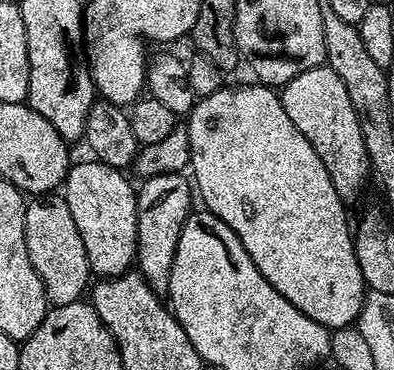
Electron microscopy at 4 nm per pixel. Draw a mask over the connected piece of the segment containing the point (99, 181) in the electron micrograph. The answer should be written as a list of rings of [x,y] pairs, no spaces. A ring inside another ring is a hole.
[[[96,158],[88,159],[81,160],[78,164],[76,161],[70,167],[65,175],[63,195],[67,206],[71,206],[75,226],[79,226],[79,238],[83,238],[83,247],[87,249],[90,273],[97,278],[122,276],[134,267],[137,259],[137,192],[129,185],[130,177],[122,169],[113,168]]]

